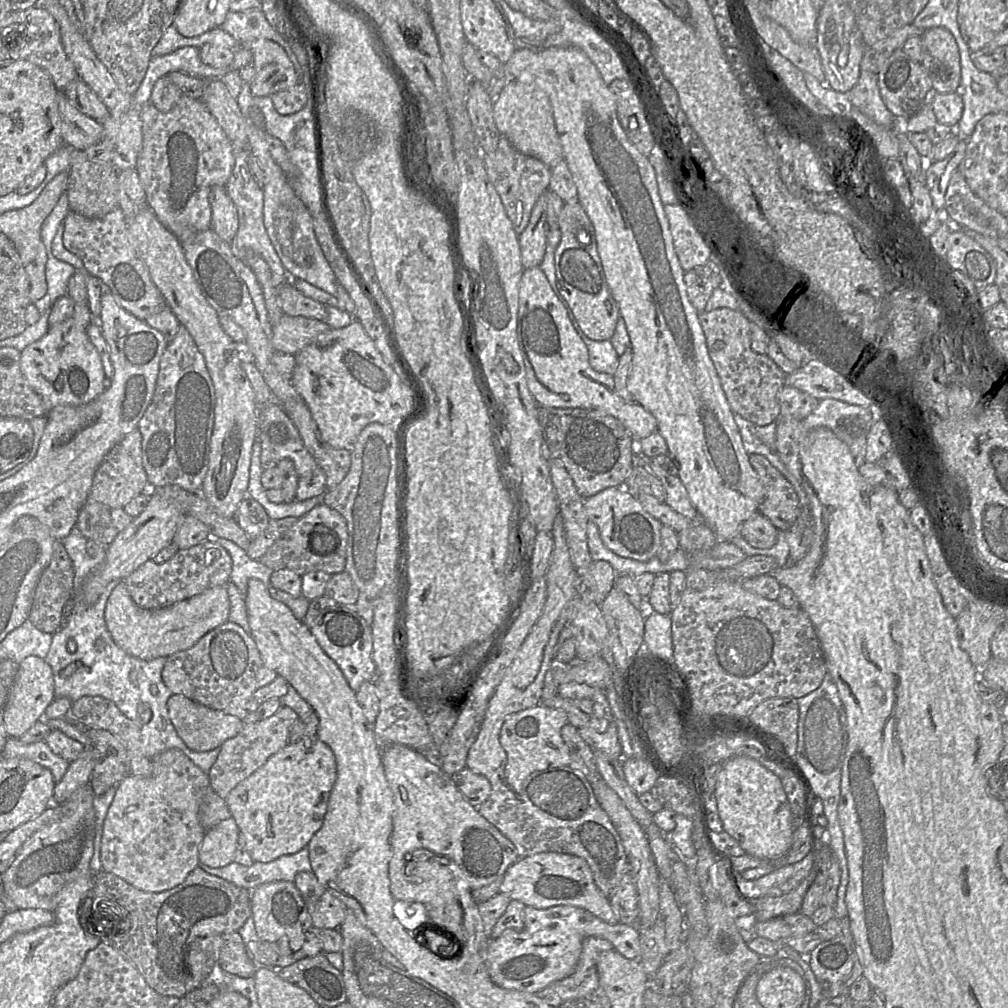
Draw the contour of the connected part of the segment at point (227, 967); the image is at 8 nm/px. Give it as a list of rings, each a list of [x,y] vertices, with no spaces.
[[[238,932],[222,936],[222,946],[218,957],[218,966],[225,974],[241,977],[253,977],[257,967],[250,958],[241,935]]]

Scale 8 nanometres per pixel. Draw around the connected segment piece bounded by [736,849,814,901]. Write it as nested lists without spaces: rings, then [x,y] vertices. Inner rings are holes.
[[[814,849],[801,861],[780,867],[773,872],[752,880],[738,879],[737,888],[749,901],[763,897],[784,895],[796,888],[814,867]]]

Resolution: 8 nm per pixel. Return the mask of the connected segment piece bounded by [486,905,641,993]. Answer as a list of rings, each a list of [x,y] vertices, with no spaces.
[[[560,905],[546,909],[526,906],[520,925],[504,930],[500,936],[488,942],[489,975],[494,983],[503,988],[537,993],[574,972],[583,941],[591,936],[608,940],[615,950],[629,959],[640,960],[640,932],[636,924],[609,924],[589,911],[574,906]]]

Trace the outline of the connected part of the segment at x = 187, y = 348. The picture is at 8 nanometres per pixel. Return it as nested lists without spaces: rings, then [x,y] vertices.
[[[180,326],[177,334],[168,343],[161,356],[151,403],[137,427],[142,437],[142,464],[150,488],[176,485],[191,493],[201,492],[210,463],[215,405],[214,386],[204,357],[187,329]]]

